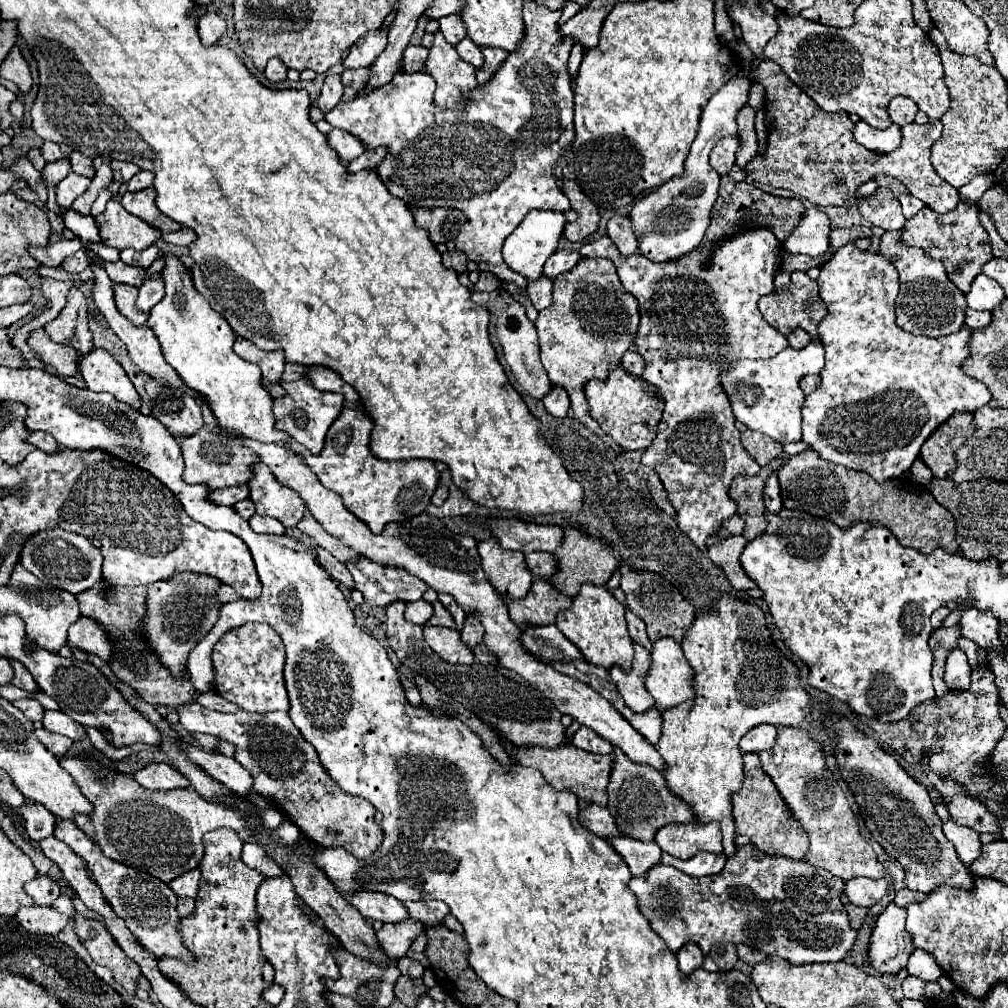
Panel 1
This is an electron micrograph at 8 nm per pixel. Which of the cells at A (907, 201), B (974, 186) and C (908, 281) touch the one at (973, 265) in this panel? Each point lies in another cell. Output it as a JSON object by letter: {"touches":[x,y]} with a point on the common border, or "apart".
{"A":{"touches":[917,213]},"B":{"touches":[967,199]},"C":{"touches":[934,259]}}

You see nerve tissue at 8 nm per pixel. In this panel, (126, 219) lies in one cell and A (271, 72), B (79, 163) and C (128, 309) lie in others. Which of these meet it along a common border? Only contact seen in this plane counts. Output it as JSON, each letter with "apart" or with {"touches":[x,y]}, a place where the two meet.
{"A":"apart","B":"apart","C":"apart"}

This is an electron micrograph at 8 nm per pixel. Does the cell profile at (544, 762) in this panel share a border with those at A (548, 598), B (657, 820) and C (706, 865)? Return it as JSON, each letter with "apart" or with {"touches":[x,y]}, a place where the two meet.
{"A":"apart","B":{"touches":[609,779]},"C":"apart"}

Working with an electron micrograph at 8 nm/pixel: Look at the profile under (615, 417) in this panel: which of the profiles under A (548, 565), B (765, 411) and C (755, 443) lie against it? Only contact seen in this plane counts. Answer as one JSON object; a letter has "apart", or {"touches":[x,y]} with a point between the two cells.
{"A":"apart","B":"apart","C":"apart"}

